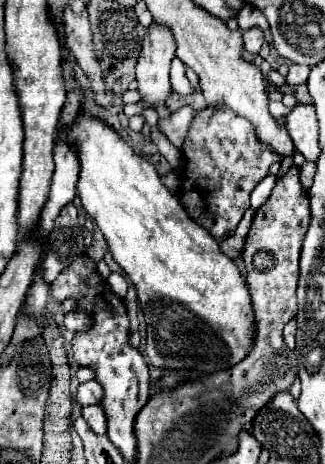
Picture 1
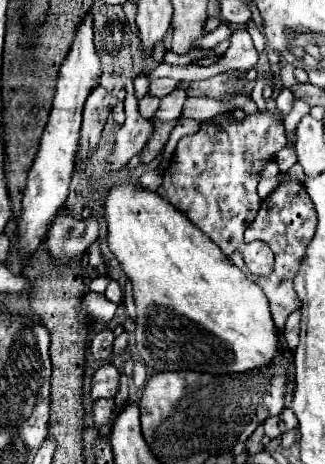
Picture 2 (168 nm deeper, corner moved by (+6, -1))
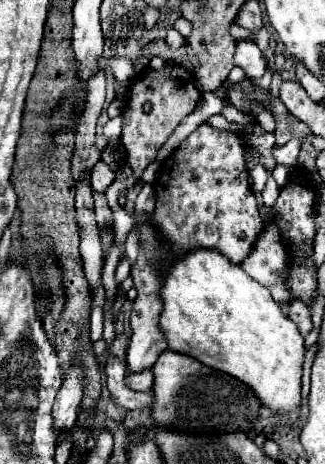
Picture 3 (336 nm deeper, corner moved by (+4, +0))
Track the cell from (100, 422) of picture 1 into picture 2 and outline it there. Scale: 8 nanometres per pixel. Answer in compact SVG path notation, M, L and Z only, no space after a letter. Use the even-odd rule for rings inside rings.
M96 400L92 406L92 418L94 418L94 426L100 428L104 426L104 422L112 416L114 410L114 400Z

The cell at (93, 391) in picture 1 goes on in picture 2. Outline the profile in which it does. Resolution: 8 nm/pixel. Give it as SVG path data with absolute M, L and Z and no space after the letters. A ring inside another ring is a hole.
M104 364L96 370L92 376L92 388L90 388L90 398L100 400L100 398L114 398L118 392L120 384L120 372L114 364Z

